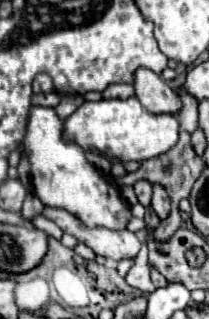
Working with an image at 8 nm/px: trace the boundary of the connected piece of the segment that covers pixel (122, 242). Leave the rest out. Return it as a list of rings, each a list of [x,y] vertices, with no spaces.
[[[45,206],[42,214],[55,222],[63,232],[72,234],[78,242],[90,246],[96,254],[110,260],[136,258],[142,246],[140,240],[128,230],[112,232],[106,228],[88,228],[66,210]]]

